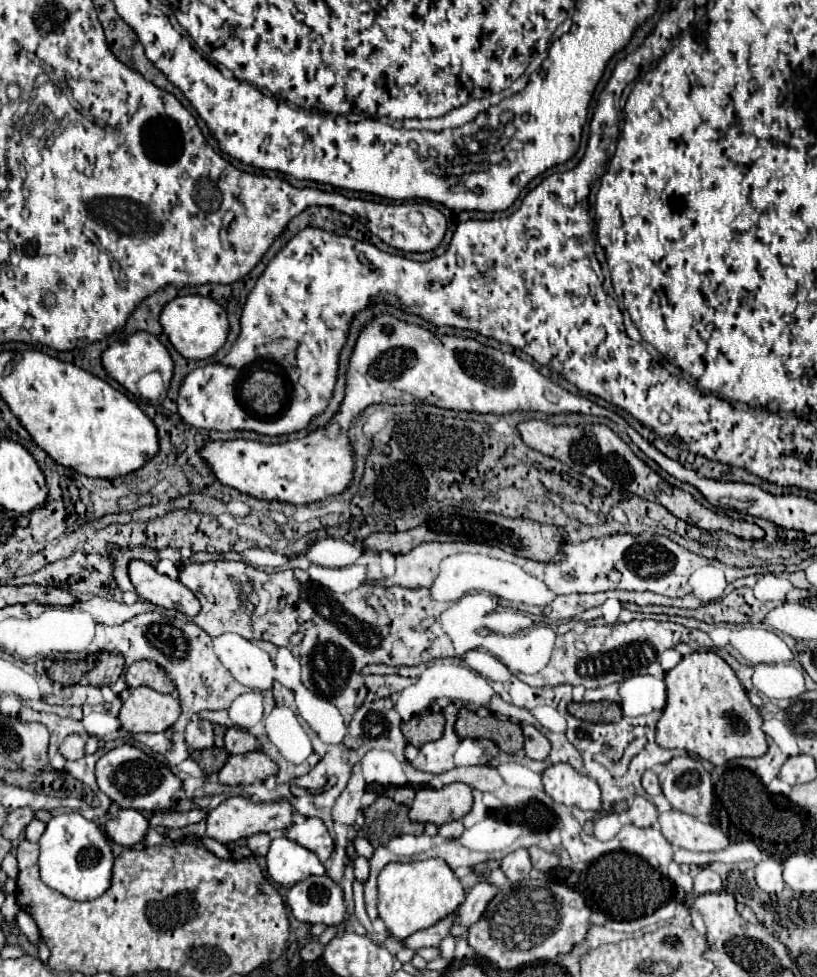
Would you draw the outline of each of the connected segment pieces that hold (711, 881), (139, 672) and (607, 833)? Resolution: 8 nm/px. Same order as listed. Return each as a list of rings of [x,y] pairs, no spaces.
[[[703,868],[697,876],[695,876],[695,894],[707,894],[707,892],[721,892],[723,884],[721,884],[721,876],[709,868]]]
[[[137,660],[133,662],[127,670],[125,670],[125,680],[129,688],[137,688],[137,686],[149,686],[157,692],[173,692],[175,686],[171,682],[171,678],[167,676],[167,672],[149,660]]]
[[[609,814],[609,816],[603,816],[603,818],[599,818],[595,822],[595,834],[599,838],[611,838],[611,836],[617,834],[619,826],[621,826],[619,824],[619,816],[617,814]]]

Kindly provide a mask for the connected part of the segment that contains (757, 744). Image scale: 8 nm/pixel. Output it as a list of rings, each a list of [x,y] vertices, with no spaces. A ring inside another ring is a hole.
[[[693,652],[665,674],[667,706],[657,724],[657,744],[697,754],[715,766],[733,758],[755,758],[767,752],[757,708],[749,702],[733,668],[715,652]]]

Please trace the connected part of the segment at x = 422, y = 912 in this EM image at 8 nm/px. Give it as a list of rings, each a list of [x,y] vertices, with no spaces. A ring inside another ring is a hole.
[[[441,858],[417,860],[405,864],[401,862],[387,864],[381,870],[377,884],[379,884],[379,894],[377,894],[379,918],[385,922],[387,930],[399,940],[405,940],[411,934],[433,926],[441,918],[455,912],[465,900],[465,890],[459,878]]]

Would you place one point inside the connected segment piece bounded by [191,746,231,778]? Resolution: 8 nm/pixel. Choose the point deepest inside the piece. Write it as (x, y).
(211, 759)

